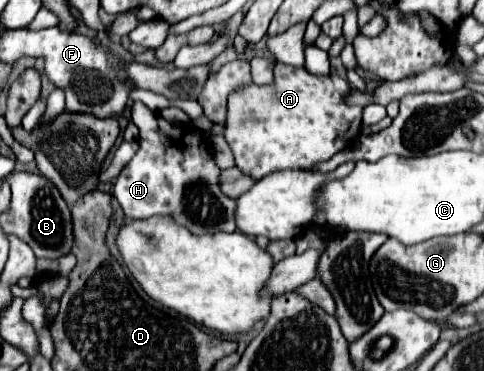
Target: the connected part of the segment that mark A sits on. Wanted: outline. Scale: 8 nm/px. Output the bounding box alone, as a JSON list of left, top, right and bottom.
[225,62,363,180]

